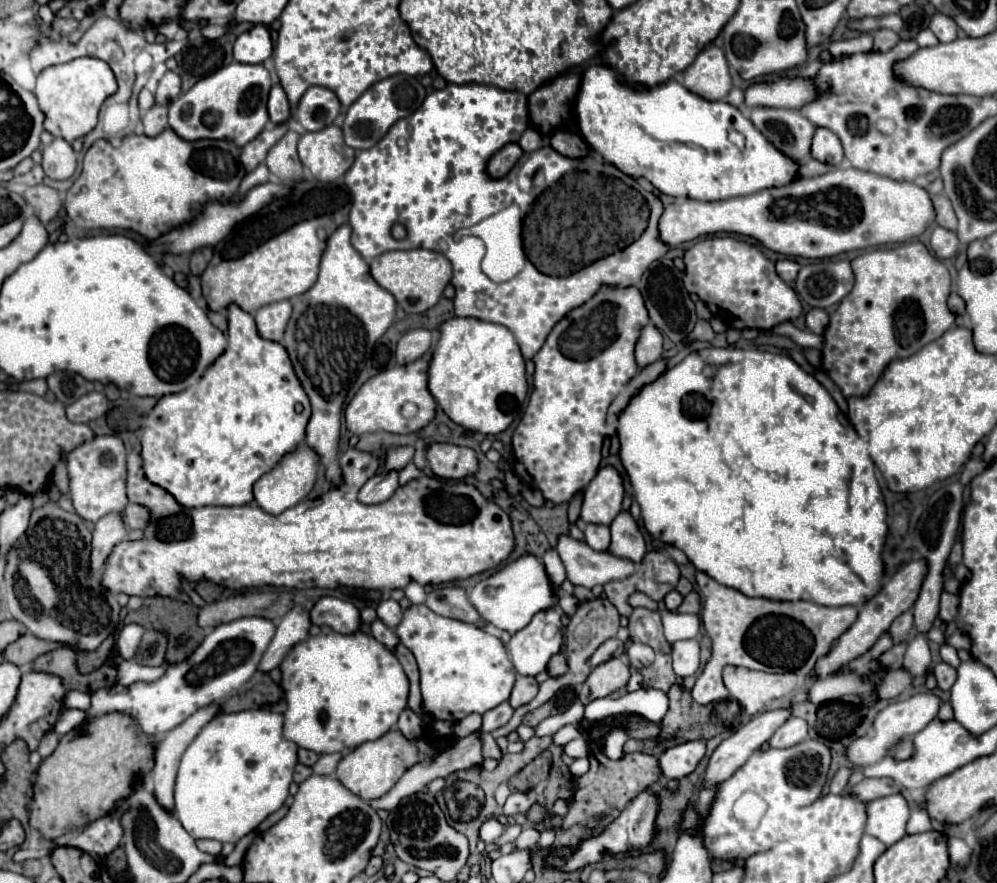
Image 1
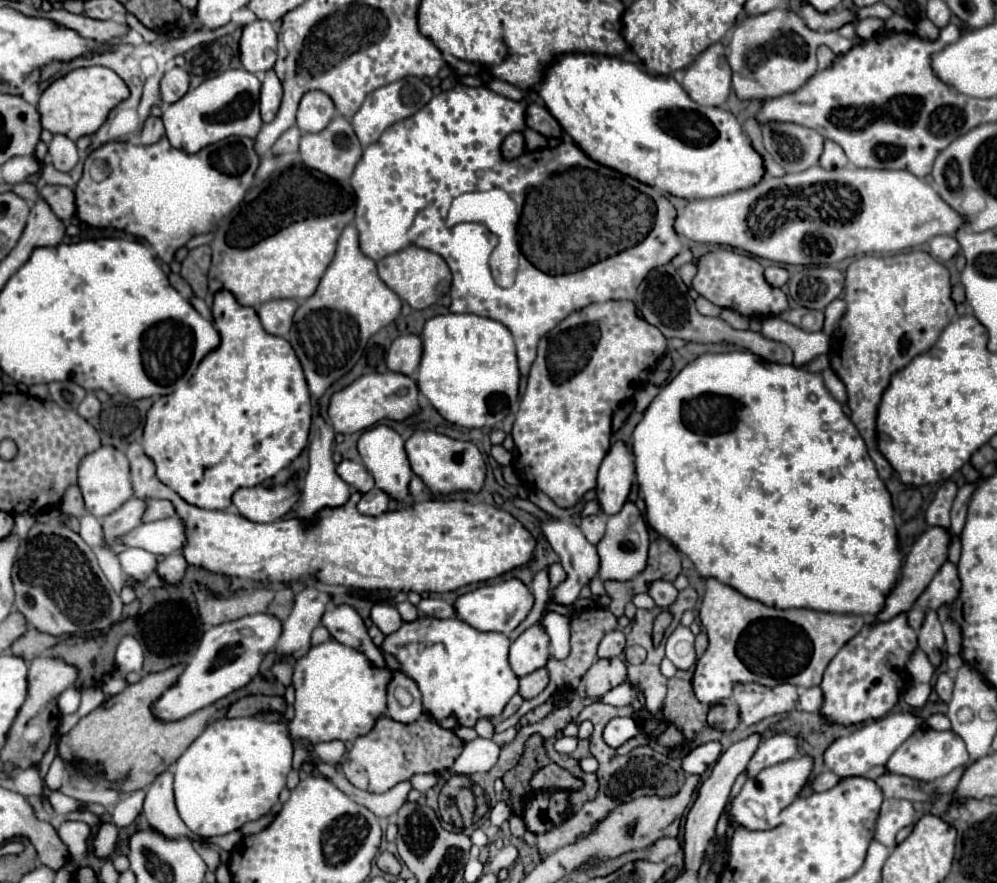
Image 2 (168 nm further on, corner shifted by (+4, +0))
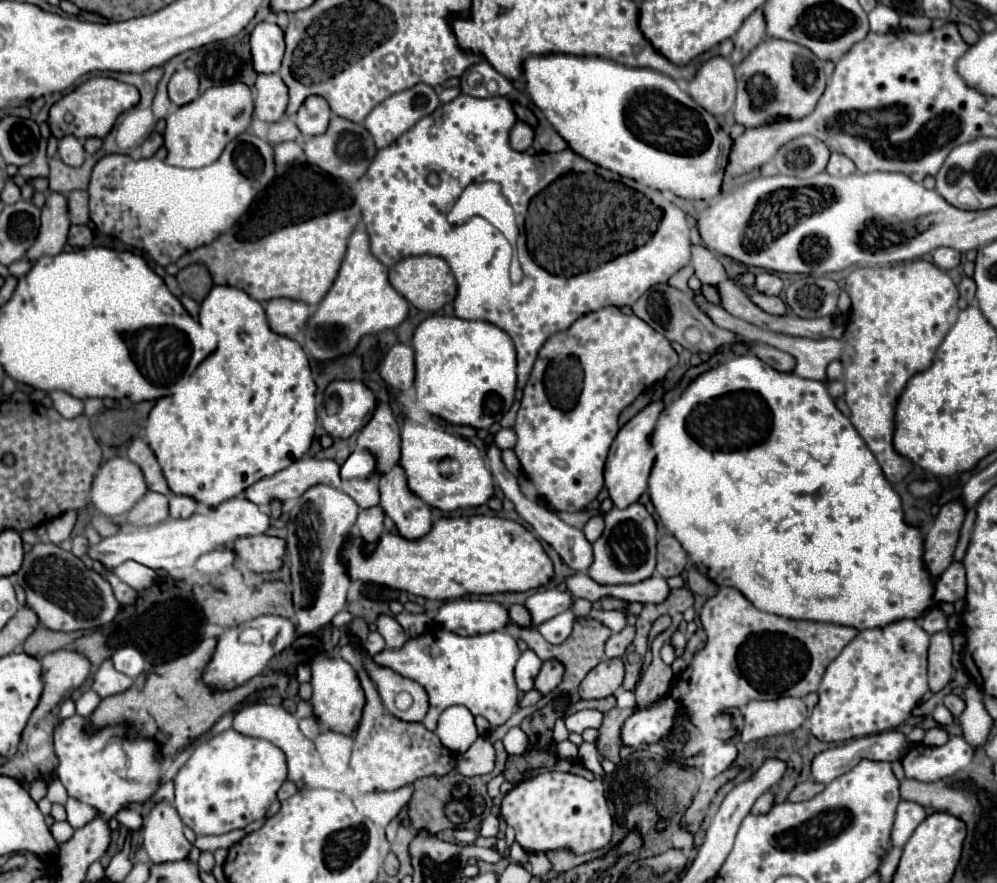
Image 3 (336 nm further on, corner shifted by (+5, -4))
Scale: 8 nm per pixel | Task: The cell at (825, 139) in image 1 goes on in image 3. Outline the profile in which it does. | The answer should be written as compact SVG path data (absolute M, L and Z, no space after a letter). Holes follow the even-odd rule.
M831 153L827 173L835 175L835 177L845 177L845 175L855 173L855 165L853 165L853 161L849 157L845 157L841 153Z

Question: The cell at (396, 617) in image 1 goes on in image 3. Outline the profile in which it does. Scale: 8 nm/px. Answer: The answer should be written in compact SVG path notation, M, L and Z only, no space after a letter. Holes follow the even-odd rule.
M381 615L377 619L377 631L383 635L387 649L401 649L401 645L405 645L405 641L409 639L403 627L389 615Z

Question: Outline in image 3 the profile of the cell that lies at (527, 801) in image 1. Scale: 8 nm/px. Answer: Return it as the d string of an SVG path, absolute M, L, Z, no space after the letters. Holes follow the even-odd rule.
M489 815L487 819L483 819L481 829L479 829L481 837L495 837L497 831L499 831L499 819L497 819L497 815Z

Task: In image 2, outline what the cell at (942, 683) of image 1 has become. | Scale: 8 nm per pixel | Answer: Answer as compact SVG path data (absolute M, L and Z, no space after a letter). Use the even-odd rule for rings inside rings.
M940 673L940 675L938 675L934 689L936 689L936 693L940 695L940 699L946 701L946 703L948 703L950 697L952 697L952 685L954 685L954 681L952 681L952 675L950 675L950 673Z

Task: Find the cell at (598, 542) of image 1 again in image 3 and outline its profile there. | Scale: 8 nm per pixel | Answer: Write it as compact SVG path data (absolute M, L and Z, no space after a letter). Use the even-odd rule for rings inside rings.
M601 515L591 517L591 519L585 523L583 533L585 533L585 537L587 537L589 543L597 541L597 537L601 537L601 533L603 533L603 517L601 517Z

